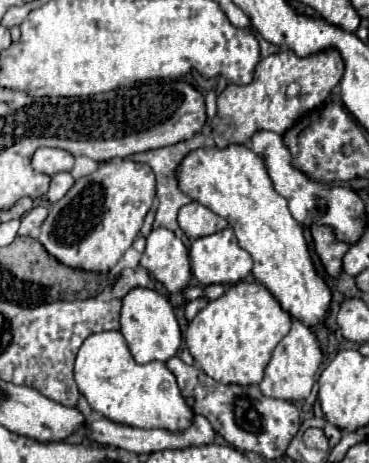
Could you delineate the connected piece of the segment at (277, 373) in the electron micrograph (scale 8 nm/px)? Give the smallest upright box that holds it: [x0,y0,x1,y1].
[260,320,324,402]

